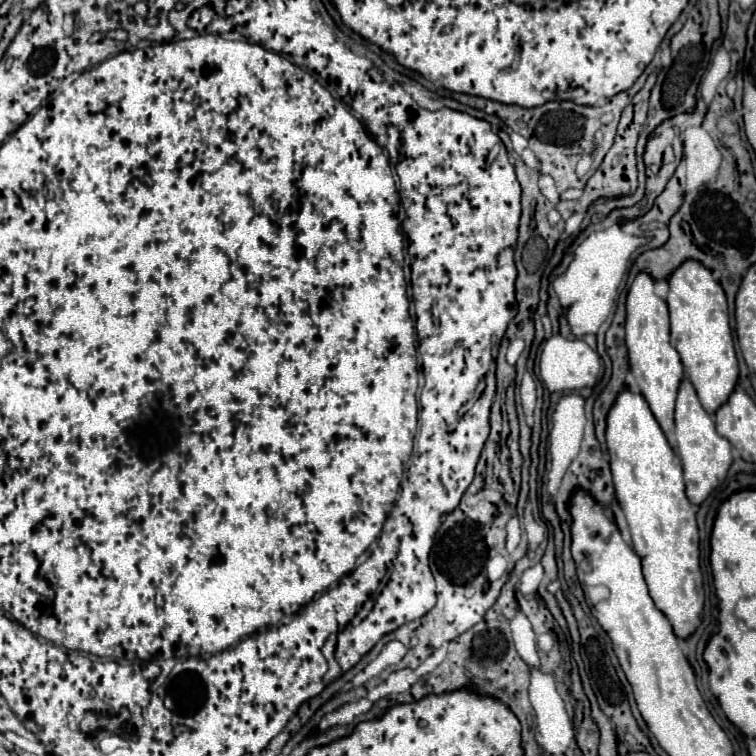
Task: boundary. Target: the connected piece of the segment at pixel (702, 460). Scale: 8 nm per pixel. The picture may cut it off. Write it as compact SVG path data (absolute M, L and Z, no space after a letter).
M683 378L677 392L677 406L675 406L675 438L677 438L677 454L683 464L685 474L685 486L687 486L687 498L693 504L701 504L713 488L717 488L733 462L731 456L731 444L723 436L717 434L713 418L703 410L697 392L693 384Z

